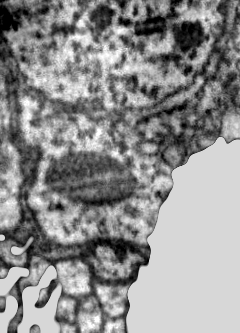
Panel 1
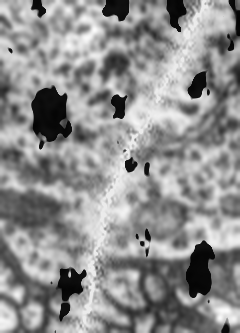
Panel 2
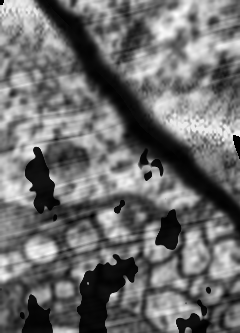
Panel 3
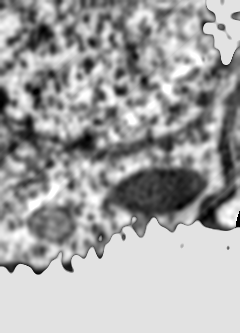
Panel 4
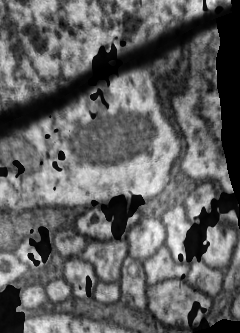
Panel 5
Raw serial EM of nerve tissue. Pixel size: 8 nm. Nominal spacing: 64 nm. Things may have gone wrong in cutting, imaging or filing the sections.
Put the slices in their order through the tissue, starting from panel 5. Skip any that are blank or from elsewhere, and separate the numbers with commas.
5, 1, 3, 4, 2

